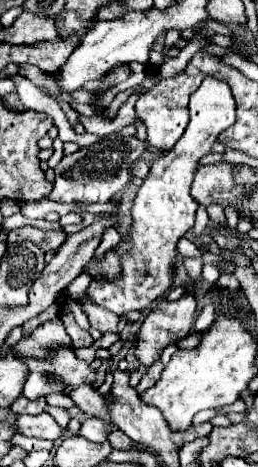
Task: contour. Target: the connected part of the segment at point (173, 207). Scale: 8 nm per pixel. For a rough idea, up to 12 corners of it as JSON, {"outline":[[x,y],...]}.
{"outline":[[206,76],[173,150],[151,162],[115,246],[121,280],[87,290],[123,316],[171,286],[193,228],[199,160],[236,121],[225,80]]}

